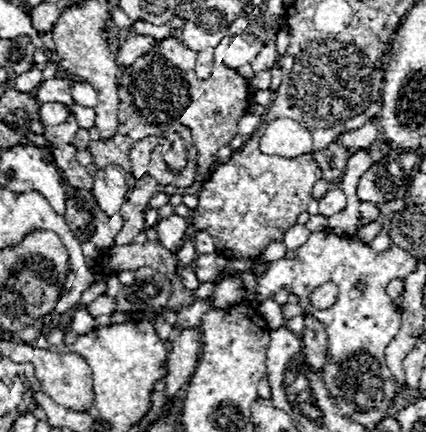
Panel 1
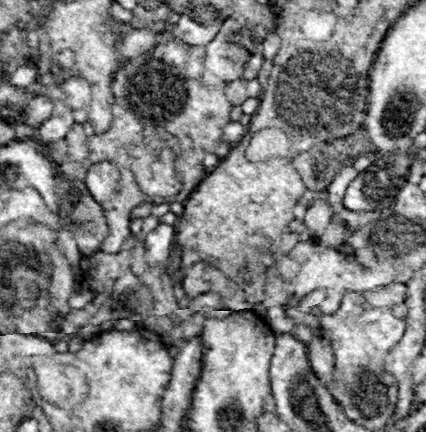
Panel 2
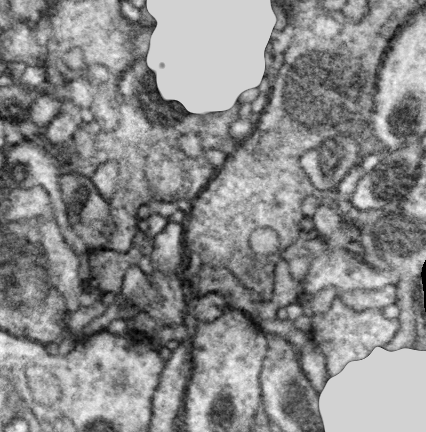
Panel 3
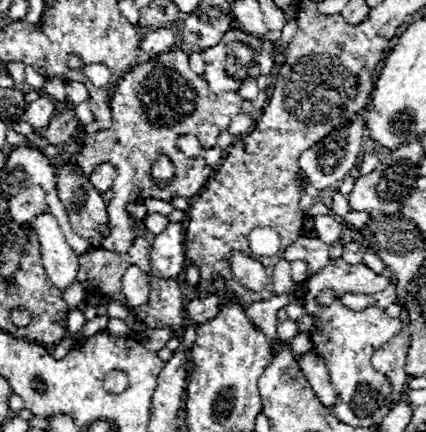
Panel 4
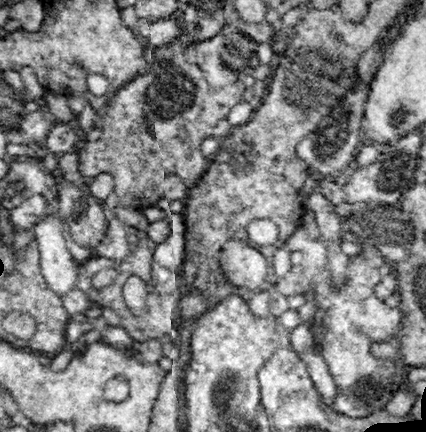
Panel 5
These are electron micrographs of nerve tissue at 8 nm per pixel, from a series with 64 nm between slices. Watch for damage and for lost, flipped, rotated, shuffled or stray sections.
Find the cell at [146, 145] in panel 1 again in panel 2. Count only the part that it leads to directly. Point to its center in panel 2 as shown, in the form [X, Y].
[158, 178]

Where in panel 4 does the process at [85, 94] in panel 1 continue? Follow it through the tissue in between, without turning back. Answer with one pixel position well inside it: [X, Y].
[76, 93]

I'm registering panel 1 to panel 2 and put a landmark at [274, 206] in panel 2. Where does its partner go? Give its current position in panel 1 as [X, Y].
[287, 198]

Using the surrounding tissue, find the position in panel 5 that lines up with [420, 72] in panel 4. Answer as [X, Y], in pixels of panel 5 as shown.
[419, 63]

